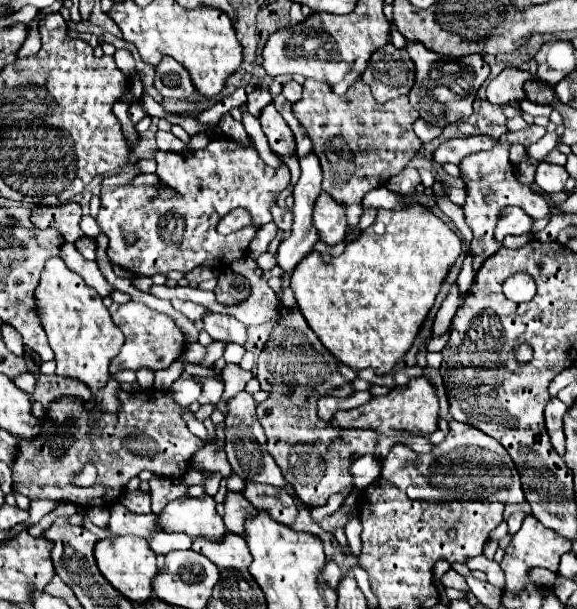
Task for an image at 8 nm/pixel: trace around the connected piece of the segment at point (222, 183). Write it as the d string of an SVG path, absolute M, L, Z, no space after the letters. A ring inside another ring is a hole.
M214 139L206 149L194 153L156 153L158 177L178 191L174 199L160 199L154 187L124 185L102 195L102 207L96 217L100 229L110 237L108 257L114 265L124 267L132 275L156 275L172 269L188 273L194 267L218 267L228 269L234 259L246 255L250 241L256 235L256 225L272 221L270 205L276 203L280 191L290 183L288 167L268 167L254 145L238 145L232 139ZM242 207L250 213L252 223L236 233L222 237L216 231L218 221L226 215L224 209ZM122 233L136 233L140 239L136 245L126 245Z

